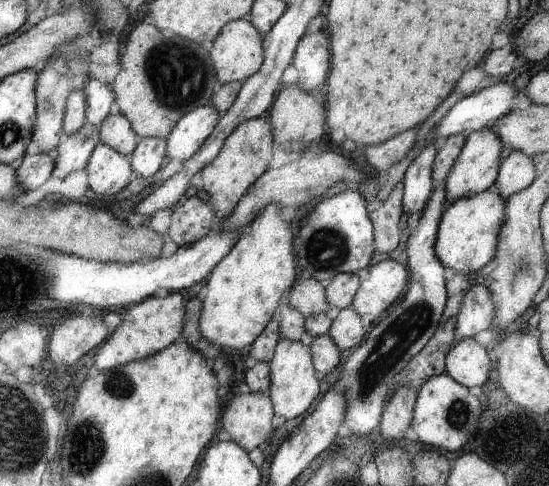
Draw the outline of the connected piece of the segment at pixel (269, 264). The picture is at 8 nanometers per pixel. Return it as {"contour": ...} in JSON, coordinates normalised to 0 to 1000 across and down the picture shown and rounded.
{"contour":[[[499,418],[474,430],[377,574],[362,677],[372,695],[404,718],[444,720],[463,708],[497,656],[510,613],[539,580],[532,461],[506,444],[510,430]]]}

